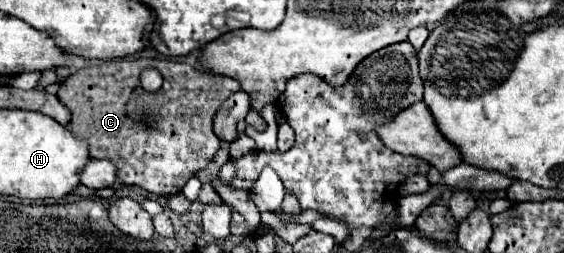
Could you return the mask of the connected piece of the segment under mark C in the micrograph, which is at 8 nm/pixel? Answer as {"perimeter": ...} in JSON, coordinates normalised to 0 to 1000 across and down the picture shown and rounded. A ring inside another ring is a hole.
{"perimeter":[[[197,233],[186,241],[186,265],[158,265],[133,289],[133,304],[108,336],[105,391],[129,447],[129,478],[122,494],[126,526],[154,557],[161,628],[190,628],[204,644],[211,723],[239,731],[275,771],[310,771],[324,747],[328,715],[363,668],[385,605],[388,549],[378,534],[374,478],[388,415],[417,360],[424,360],[420,320],[349,281],[332,249],[296,233]],[[261,265],[278,265],[289,296],[289,344],[278,368],[250,352],[246,289]]]}

